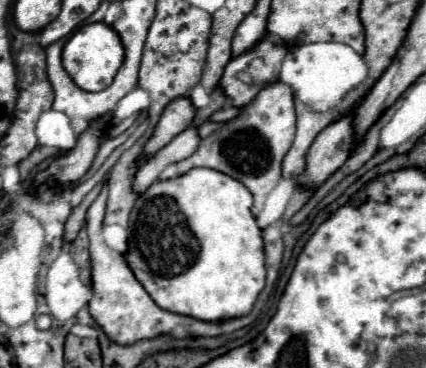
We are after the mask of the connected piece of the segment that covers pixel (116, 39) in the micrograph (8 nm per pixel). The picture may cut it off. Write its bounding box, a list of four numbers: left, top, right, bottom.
[63,23,123,91]

